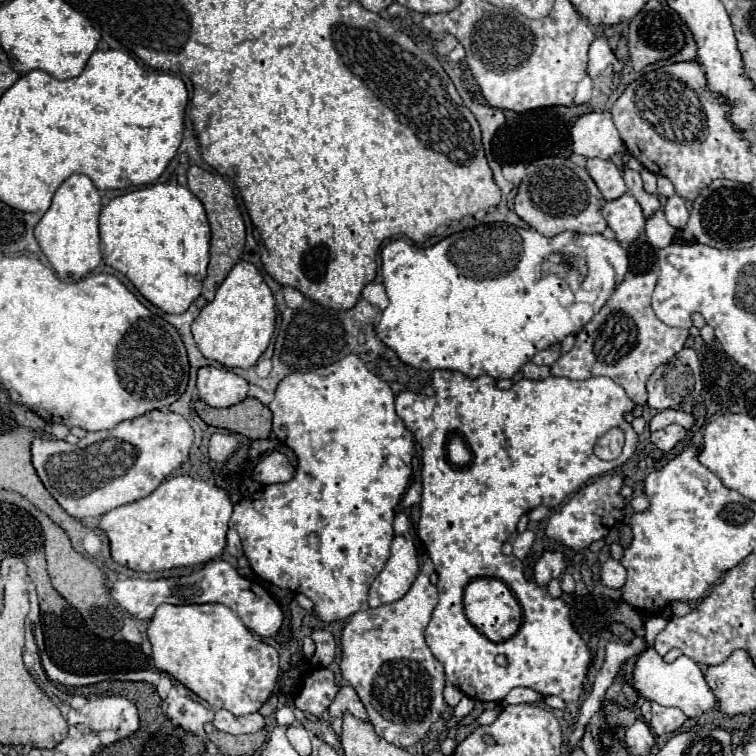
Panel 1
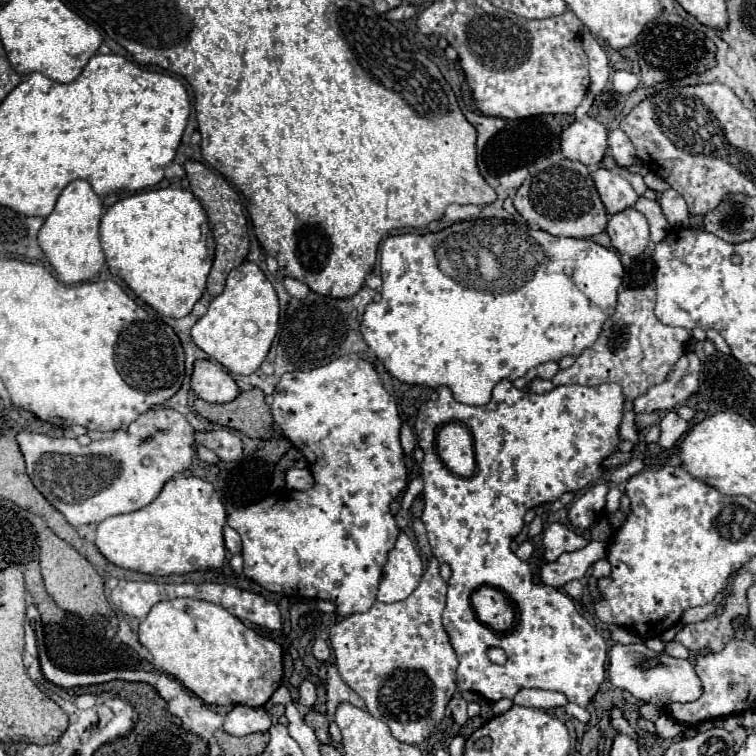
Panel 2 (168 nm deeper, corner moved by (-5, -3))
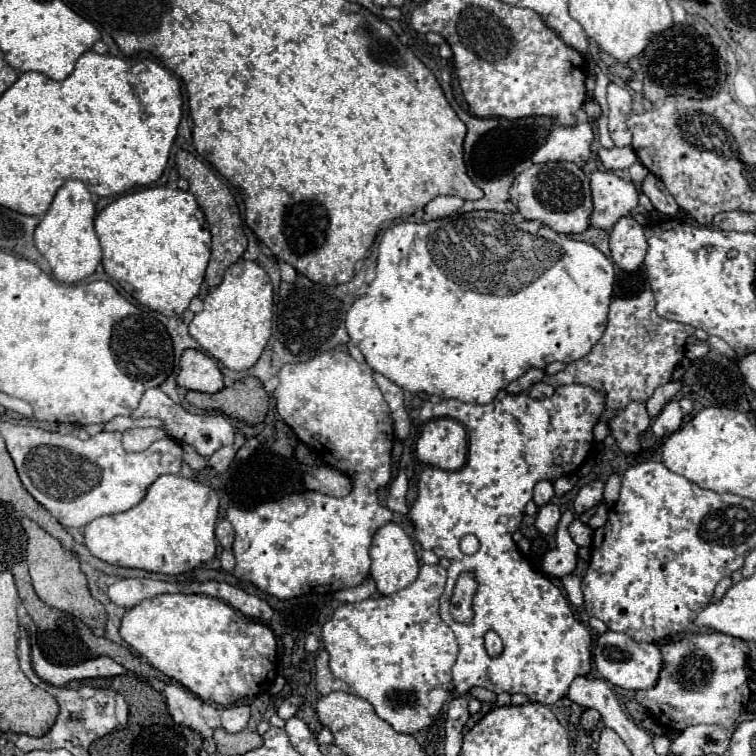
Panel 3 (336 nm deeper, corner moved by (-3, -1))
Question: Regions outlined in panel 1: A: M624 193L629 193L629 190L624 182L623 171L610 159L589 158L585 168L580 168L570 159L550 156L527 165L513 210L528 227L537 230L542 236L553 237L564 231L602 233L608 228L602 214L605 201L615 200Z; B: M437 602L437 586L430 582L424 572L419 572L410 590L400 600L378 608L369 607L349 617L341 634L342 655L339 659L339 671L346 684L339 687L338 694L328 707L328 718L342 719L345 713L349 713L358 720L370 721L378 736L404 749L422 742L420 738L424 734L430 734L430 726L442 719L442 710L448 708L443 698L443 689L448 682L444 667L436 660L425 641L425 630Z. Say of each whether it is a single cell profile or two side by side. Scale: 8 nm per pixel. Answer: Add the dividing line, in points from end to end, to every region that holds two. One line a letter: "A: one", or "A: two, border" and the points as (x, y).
A: two, border (585, 168), (595, 184), (605, 200)
B: two, border (346, 684), (348, 683), (357, 694), (369, 720)

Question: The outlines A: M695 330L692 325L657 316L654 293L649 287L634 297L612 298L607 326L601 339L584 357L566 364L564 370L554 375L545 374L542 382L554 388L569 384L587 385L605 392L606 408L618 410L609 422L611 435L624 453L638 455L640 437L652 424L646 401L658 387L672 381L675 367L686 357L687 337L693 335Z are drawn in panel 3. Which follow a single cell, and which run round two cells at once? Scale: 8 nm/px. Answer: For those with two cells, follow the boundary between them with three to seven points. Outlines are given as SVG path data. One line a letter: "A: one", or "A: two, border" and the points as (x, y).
A: two, border (645, 402), (642, 400), (631, 400), (618, 410)

